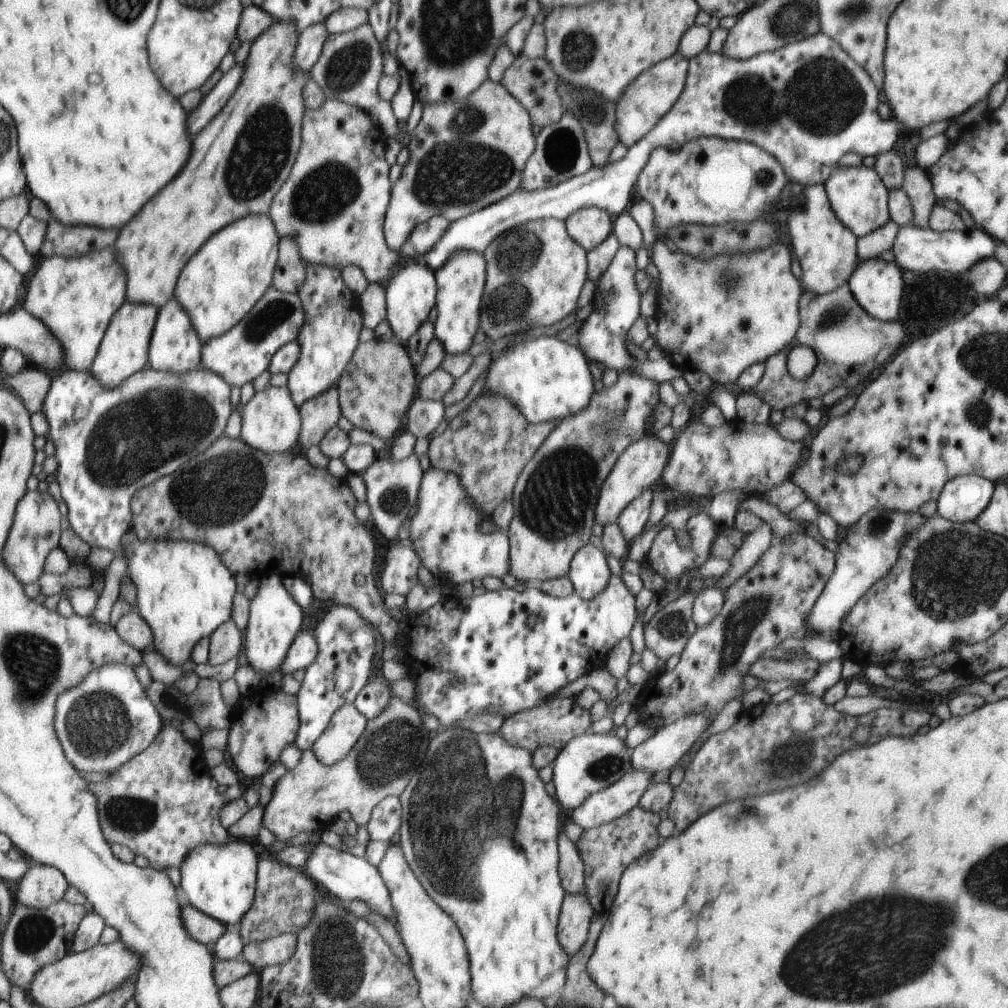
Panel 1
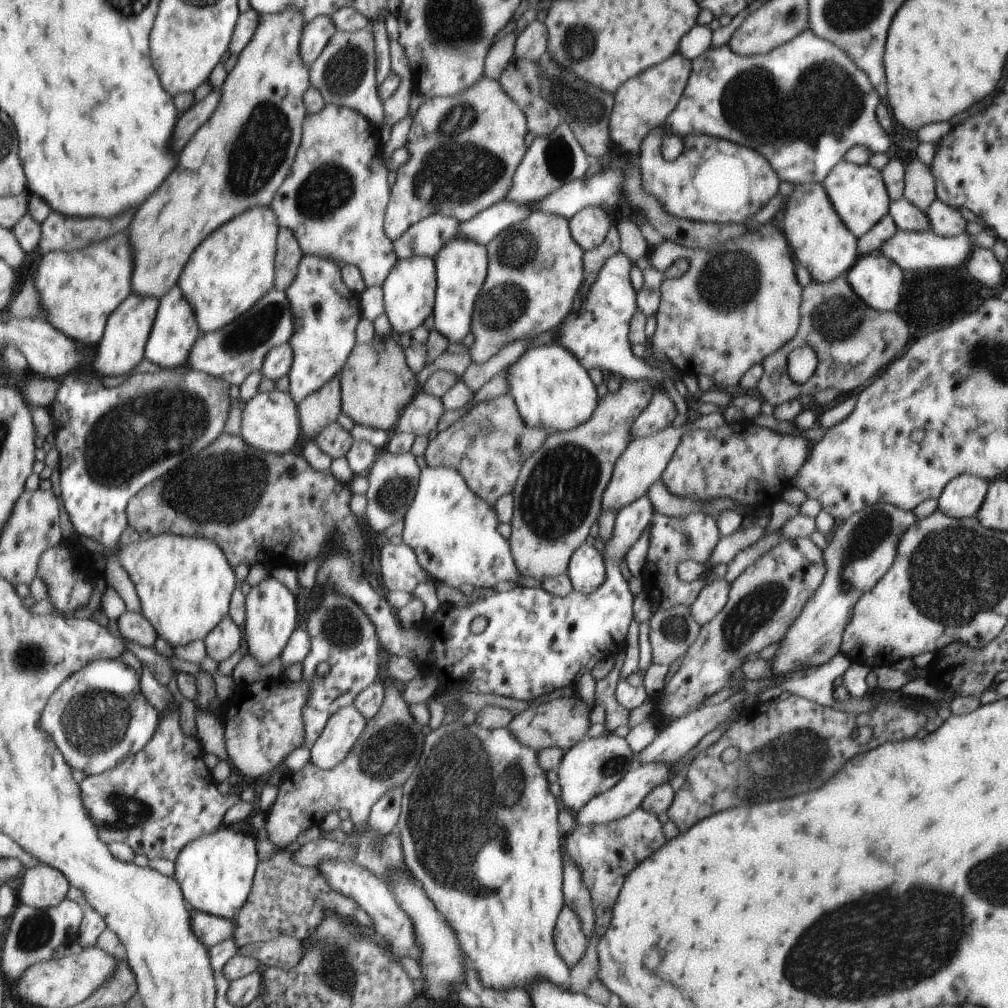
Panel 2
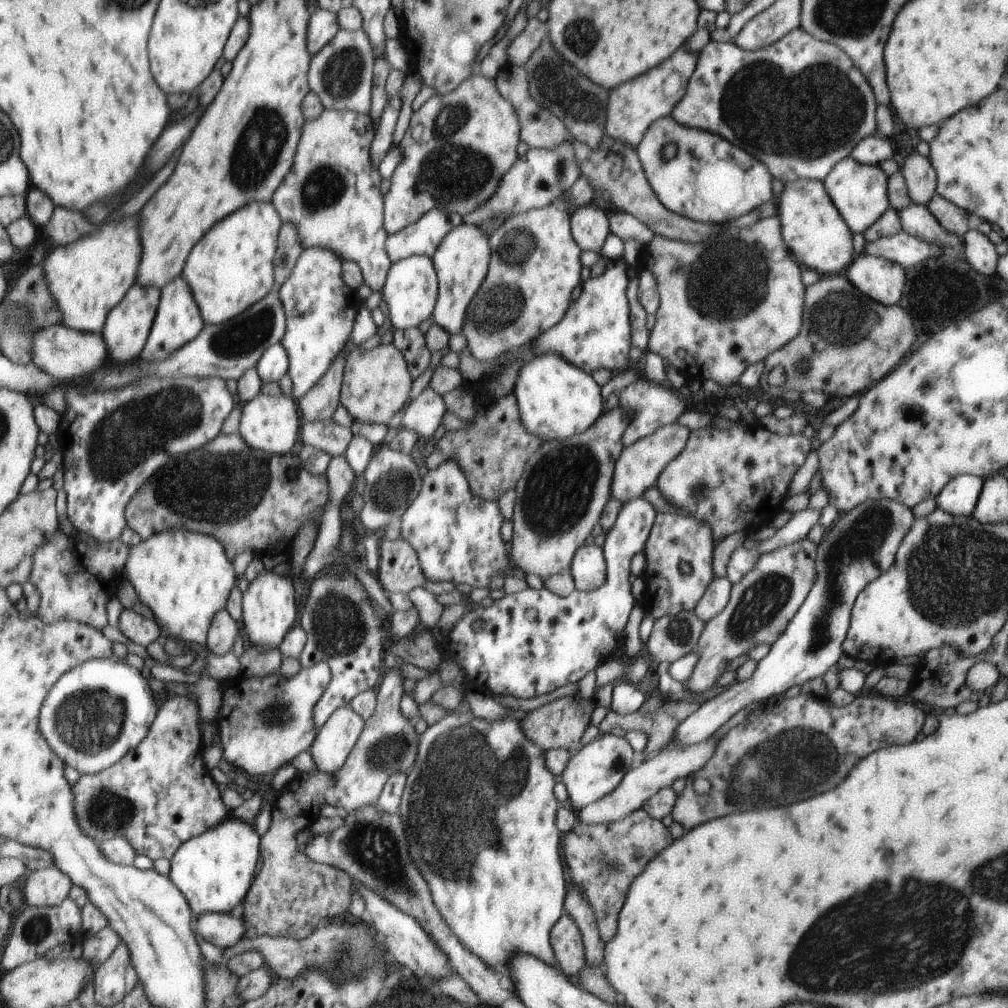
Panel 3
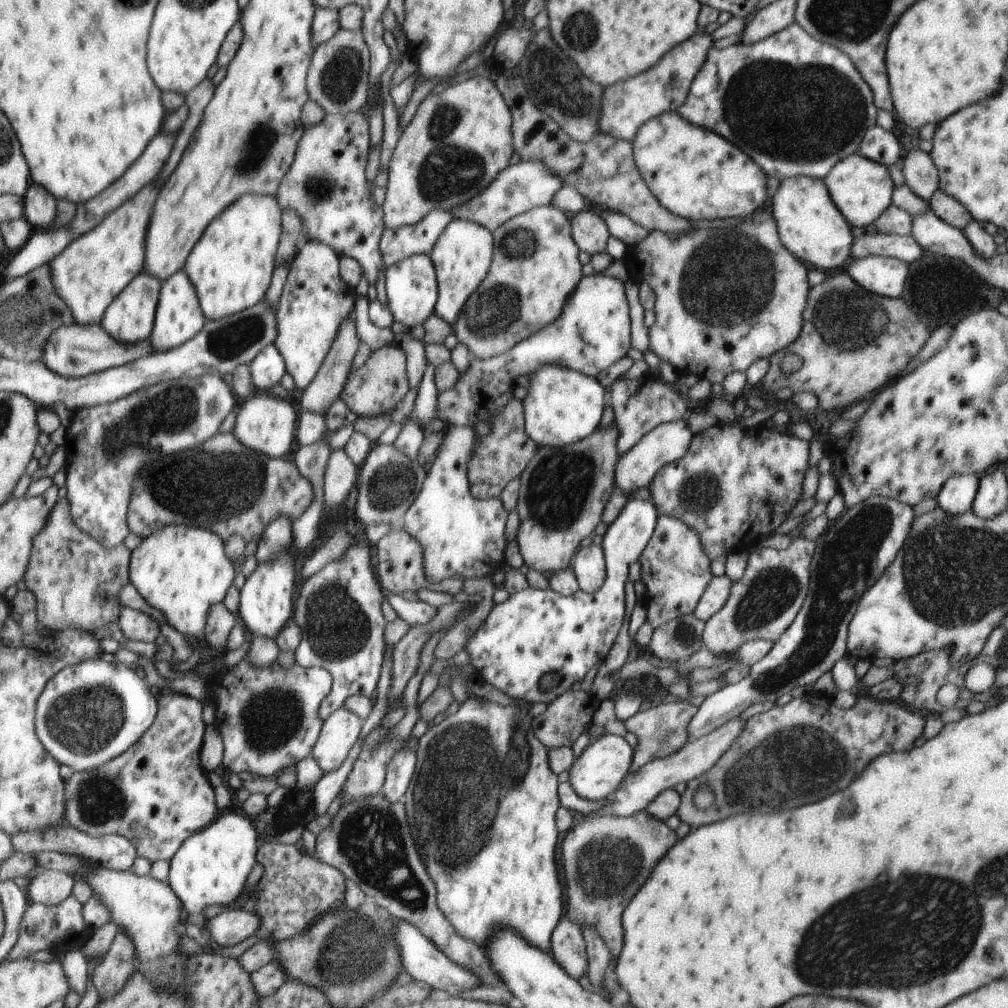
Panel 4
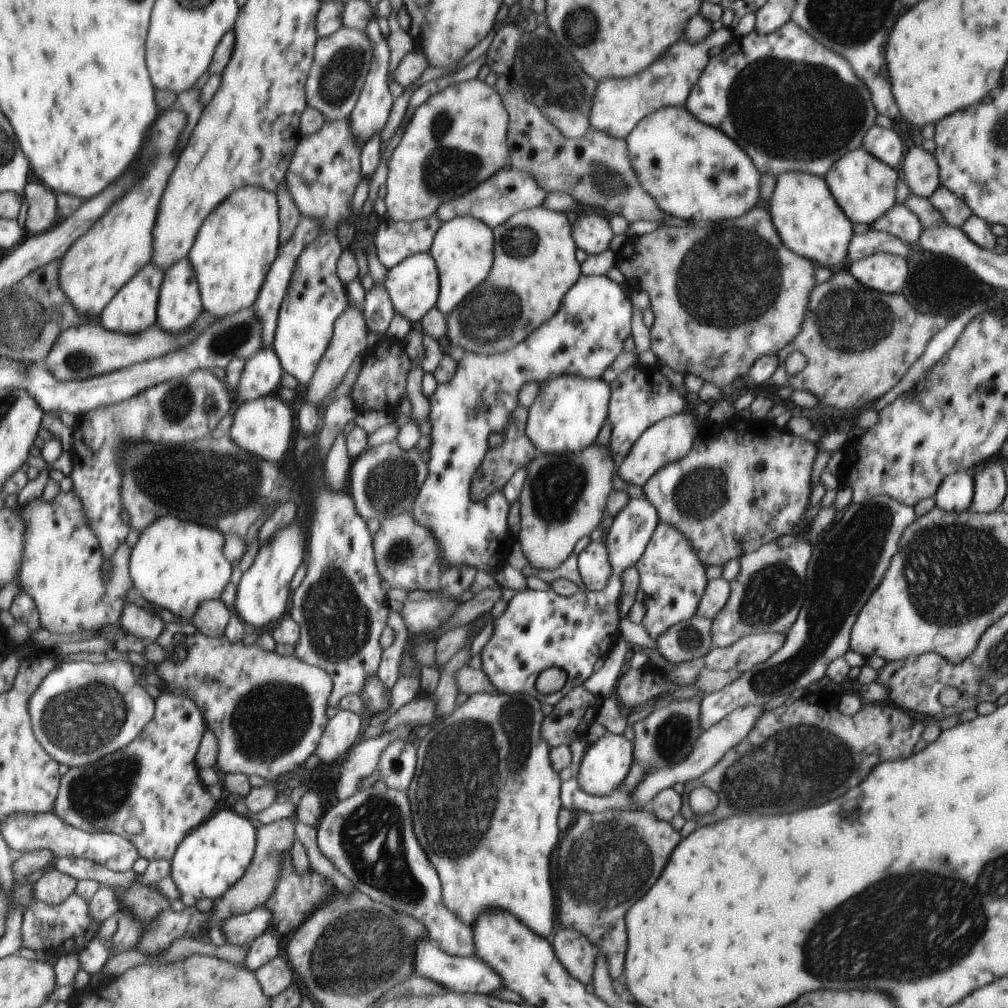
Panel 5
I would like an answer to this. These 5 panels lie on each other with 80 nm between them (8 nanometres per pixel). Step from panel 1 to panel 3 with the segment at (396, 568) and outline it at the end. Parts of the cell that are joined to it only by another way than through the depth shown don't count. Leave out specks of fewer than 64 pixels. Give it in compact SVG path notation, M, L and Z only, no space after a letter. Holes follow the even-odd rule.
M402 536L395 540L382 540L379 548L379 567L376 577L388 593L407 593L420 586L433 595L452 592L456 584L446 581L429 581L419 566L414 547Z

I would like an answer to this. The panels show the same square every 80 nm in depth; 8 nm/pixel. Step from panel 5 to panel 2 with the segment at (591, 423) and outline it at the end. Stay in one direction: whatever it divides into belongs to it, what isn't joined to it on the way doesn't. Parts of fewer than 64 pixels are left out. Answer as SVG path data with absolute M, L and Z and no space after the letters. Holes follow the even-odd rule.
M558 343L525 351L515 364L506 368L513 396L522 420L532 428L546 429L548 434L568 432L584 424L599 405L597 386L587 371Z

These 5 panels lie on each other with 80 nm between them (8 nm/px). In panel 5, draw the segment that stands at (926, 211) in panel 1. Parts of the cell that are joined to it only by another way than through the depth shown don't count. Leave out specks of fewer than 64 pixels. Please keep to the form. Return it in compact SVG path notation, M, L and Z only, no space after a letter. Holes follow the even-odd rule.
M922 146L908 150L902 162L902 174L912 195L928 200L941 185L935 156Z

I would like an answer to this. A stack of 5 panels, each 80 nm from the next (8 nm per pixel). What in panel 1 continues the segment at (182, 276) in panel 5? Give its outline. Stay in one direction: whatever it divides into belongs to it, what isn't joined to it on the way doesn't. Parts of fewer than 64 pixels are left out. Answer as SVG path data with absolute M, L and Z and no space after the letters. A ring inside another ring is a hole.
M174 298L157 311L157 319L149 344L149 368L157 371L183 373L193 371L201 363L202 340L196 334L187 312Z

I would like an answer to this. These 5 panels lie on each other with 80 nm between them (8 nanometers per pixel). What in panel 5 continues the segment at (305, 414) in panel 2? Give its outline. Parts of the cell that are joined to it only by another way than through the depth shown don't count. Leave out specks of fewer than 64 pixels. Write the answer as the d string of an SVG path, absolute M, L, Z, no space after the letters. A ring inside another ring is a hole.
M349 304L345 311L335 320L333 335L328 348L309 382L306 401L317 406L324 398L330 396L330 392L340 384L356 356L359 356L360 353L366 353L366 350L369 348L368 333L369 328L367 327L363 312L357 306Z

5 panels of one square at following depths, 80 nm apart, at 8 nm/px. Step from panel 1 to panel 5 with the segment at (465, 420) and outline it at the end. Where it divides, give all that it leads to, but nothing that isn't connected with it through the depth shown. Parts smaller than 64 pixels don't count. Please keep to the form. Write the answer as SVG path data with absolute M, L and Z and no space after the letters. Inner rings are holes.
M518 405L512 413L508 424L505 426L505 442L497 448L489 448L484 460L479 465L471 482L471 498L473 500L485 499L497 490L503 489L514 472L519 468L526 467L536 458L538 451L533 442L526 434L527 418L529 410L522 405Z

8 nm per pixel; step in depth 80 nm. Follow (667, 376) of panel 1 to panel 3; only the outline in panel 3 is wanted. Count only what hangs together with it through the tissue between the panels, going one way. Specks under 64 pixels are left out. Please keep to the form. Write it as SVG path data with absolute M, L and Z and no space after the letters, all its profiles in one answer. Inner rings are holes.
M622 259L607 261L601 276L587 279L580 296L569 304L562 320L531 341L533 354L556 353L589 375L600 369L620 373L632 368L634 364L628 355L633 346L626 292L630 277L626 268Z

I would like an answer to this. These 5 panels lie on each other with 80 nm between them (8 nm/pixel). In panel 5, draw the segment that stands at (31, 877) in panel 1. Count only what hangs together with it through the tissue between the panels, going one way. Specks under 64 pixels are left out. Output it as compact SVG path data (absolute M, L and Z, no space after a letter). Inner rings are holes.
M46 870L44 876L33 884L33 896L51 905L64 903L76 888L76 880L58 870Z

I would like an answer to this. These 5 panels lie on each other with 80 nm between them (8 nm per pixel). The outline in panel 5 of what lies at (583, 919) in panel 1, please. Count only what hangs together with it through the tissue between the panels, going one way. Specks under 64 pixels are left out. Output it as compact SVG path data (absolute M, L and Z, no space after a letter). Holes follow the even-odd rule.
M556 928L550 939L563 967L585 985L593 982L598 950L582 933L572 928Z

